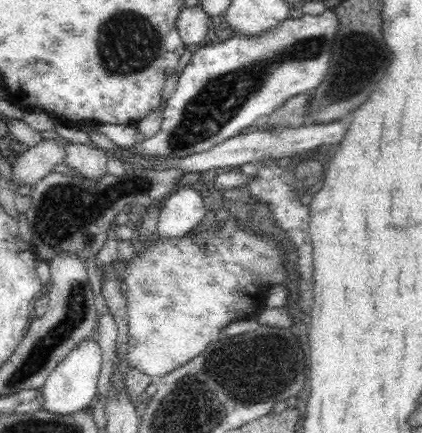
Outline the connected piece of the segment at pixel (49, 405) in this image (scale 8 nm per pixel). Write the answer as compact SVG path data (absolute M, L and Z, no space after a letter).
M87 338L76 347L51 371L40 388L43 395L41 408L56 415L70 415L81 410L89 410L96 401L97 377L101 368L101 348L97 339Z

